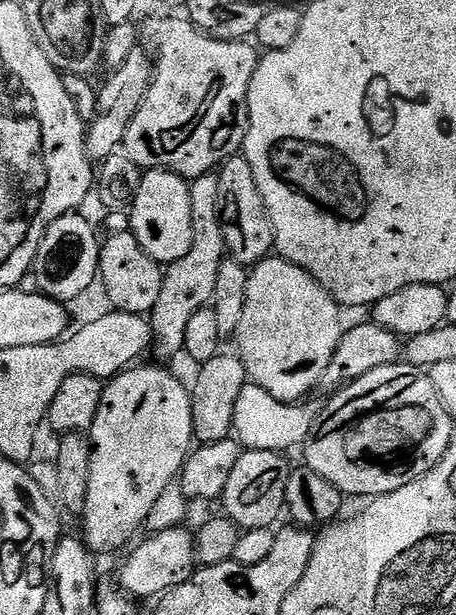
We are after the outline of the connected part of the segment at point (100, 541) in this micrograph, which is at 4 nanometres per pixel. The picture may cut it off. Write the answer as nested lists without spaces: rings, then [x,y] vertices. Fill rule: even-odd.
[[[147,364],[144,368],[131,366],[114,379],[108,379],[103,389],[99,413],[89,429],[92,447],[91,469],[89,494],[85,498],[85,510],[81,517],[83,523],[81,539],[95,554],[115,552],[123,547],[126,549],[140,535],[139,528],[141,532],[149,514],[153,514],[157,498],[165,494],[170,484],[176,483],[188,456],[193,451],[195,431],[188,385],[183,385],[167,366],[155,364]]]

